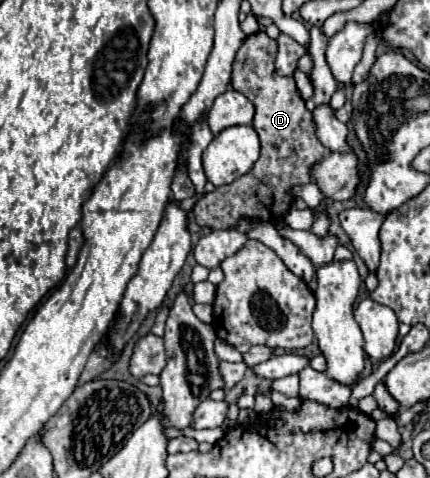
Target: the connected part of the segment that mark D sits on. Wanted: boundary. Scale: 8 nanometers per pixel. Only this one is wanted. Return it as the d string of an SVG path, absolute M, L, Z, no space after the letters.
M258 31L256 35L246 37L246 41L242 43L242 47L236 53L234 59L234 71L232 71L232 87L236 91L240 91L242 95L246 95L252 105L256 107L254 113L254 121L252 127L256 129L258 137L260 137L260 157L258 161L252 165L252 169L248 173L244 173L242 177L238 177L236 181L232 181L230 185L222 185L216 187L212 193L206 193L196 205L194 205L194 217L198 225L206 225L212 229L230 229L236 225L238 219L242 217L250 217L250 219L258 219L258 221L266 221L266 223L278 223L280 219L284 219L286 211L290 209L292 203L292 195L290 195L290 187L296 183L310 183L310 167L314 163L318 163L328 149L318 141L316 133L314 133L314 123L312 123L312 115L310 111L304 107L304 99L300 97L300 91L296 89L296 83L292 77L280 77L276 75L274 69L274 59L276 59L276 51L278 45L274 39L270 39L264 31Z

